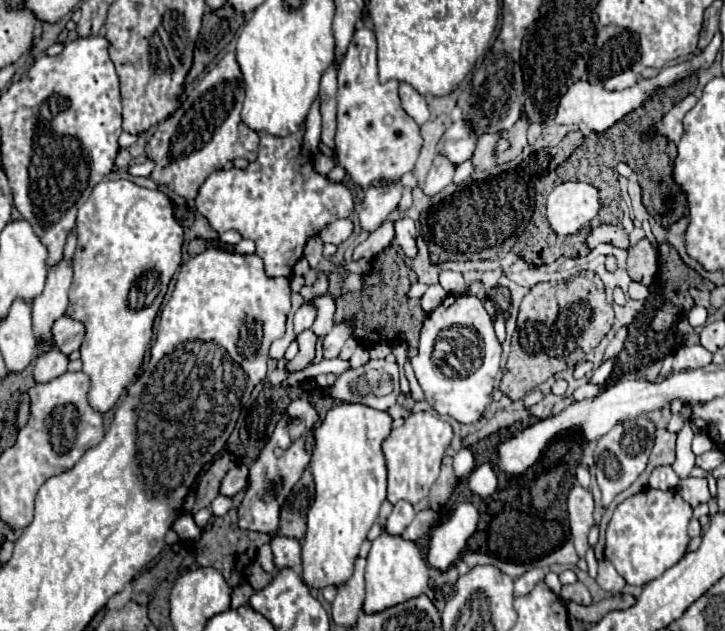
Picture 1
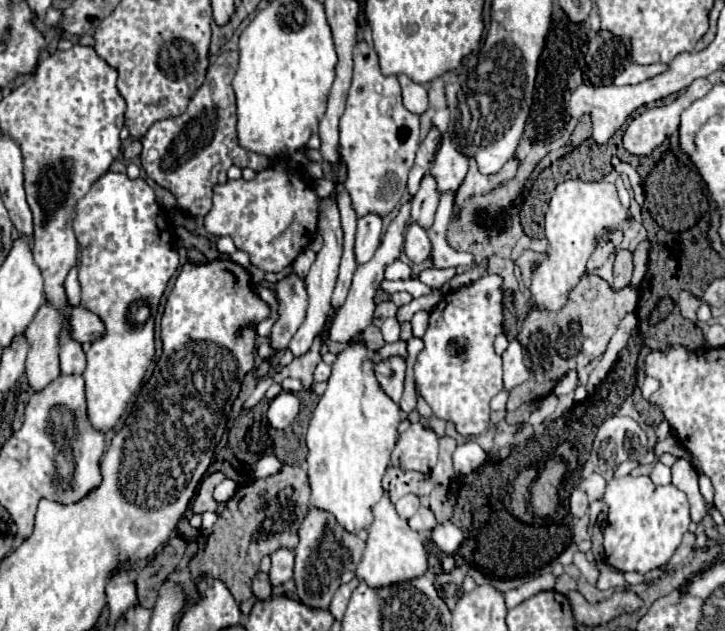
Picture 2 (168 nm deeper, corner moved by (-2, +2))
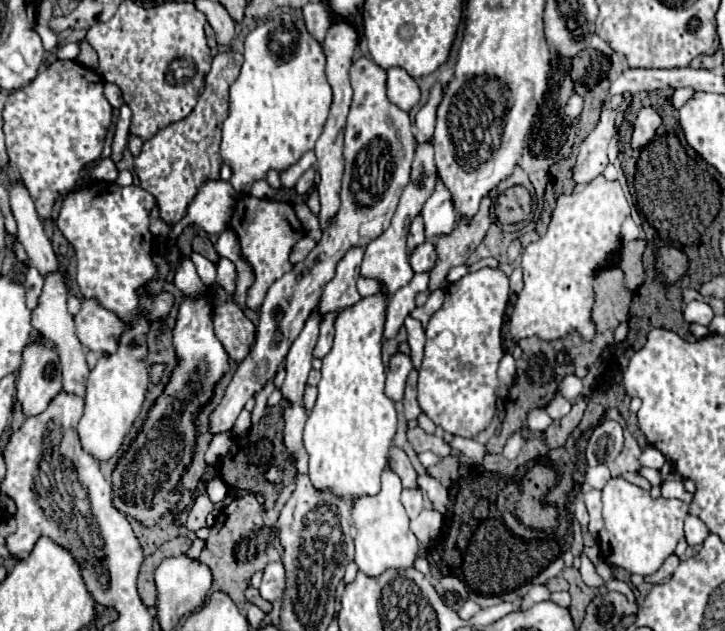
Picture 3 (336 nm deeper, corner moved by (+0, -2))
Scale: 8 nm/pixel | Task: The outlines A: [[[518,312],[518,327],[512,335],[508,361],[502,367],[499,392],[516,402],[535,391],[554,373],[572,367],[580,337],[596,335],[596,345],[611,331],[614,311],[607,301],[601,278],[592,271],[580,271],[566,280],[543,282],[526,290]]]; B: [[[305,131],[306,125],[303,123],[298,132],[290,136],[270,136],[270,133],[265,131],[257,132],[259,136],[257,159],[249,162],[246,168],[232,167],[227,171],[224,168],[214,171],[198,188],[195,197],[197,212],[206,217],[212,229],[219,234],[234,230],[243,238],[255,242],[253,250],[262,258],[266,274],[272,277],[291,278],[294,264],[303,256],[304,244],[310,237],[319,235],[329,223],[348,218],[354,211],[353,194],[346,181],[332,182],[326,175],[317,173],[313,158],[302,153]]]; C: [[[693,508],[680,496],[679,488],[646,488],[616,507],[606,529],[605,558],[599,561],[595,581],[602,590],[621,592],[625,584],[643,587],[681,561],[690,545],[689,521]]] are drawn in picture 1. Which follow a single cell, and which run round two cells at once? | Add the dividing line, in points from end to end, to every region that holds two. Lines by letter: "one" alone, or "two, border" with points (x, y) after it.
A: one
B: one
C: two, border (605, 558), (613, 564), (615, 570), (625, 583)

